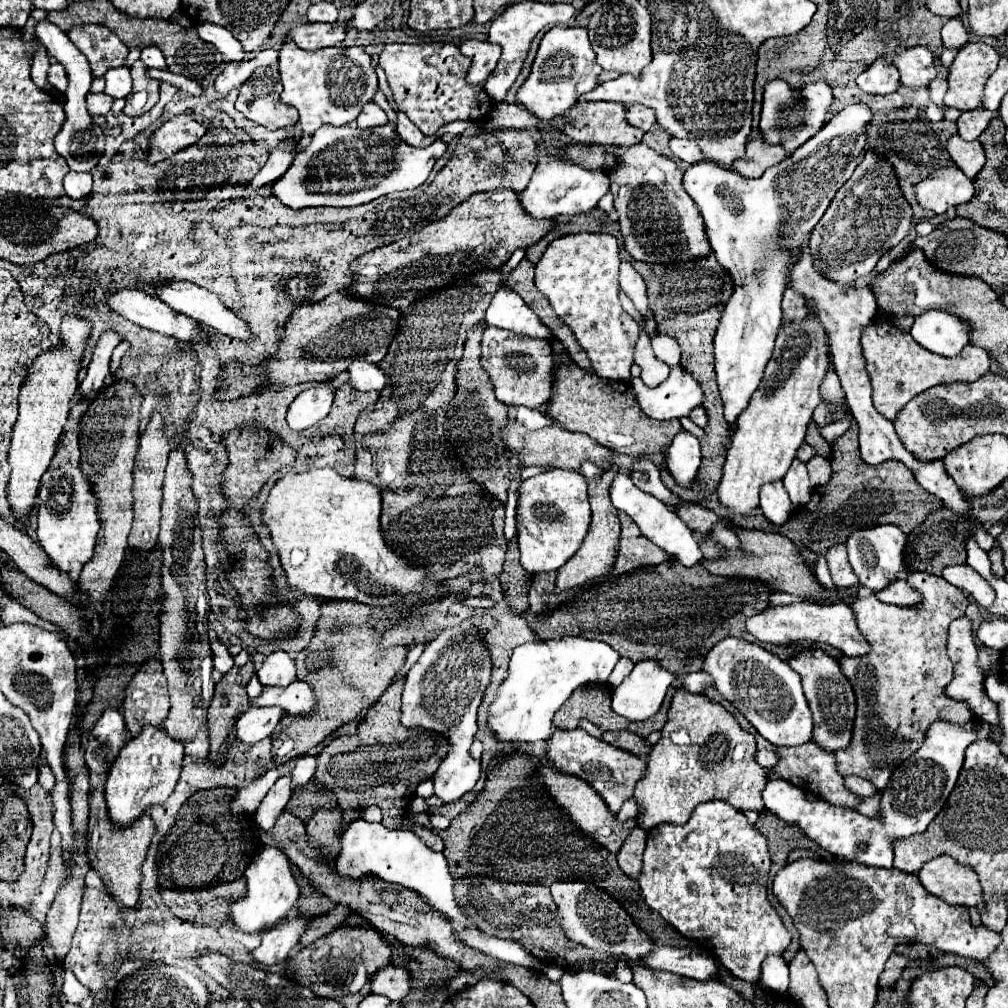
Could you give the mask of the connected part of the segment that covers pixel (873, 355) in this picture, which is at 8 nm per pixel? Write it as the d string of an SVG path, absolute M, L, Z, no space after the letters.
M877 313L877 317L873 319L879 319L879 321L871 321L863 333L861 333L861 347L863 347L863 357L865 357L865 363L867 363L867 375L869 375L869 381L873 385L873 407L889 421L895 421L897 419L897 413L913 399L917 397L919 393L927 391L929 387L933 385L943 385L943 383L955 383L955 381L977 381L981 375L985 375L989 371L989 355L985 349L981 347L973 347L973 345L967 345L961 355L953 357L953 359L947 359L947 357L939 357L931 351L925 351L909 333L897 329L893 325L893 321L889 317L883 317L881 313Z

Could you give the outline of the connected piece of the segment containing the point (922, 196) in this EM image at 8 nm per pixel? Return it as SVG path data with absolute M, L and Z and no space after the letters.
M955 165L941 167L915 185L915 197L919 205L939 215L945 213L949 207L971 201L973 195L973 181Z

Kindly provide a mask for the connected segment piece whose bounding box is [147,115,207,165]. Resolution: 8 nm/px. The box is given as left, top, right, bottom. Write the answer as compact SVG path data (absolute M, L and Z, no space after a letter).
M173 115L167 123L163 123L149 139L147 163L155 165L179 149L185 149L197 143L205 135L207 127L195 121L191 115Z

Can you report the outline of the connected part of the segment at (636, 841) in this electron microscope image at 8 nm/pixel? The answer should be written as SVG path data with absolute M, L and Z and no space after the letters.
M635 827L631 831L631 835L627 837L627 841L623 843L621 851L617 853L617 861L621 871L631 877L631 879L639 879L641 877L641 869L643 869L643 851L645 851L645 839L647 833L639 827Z

